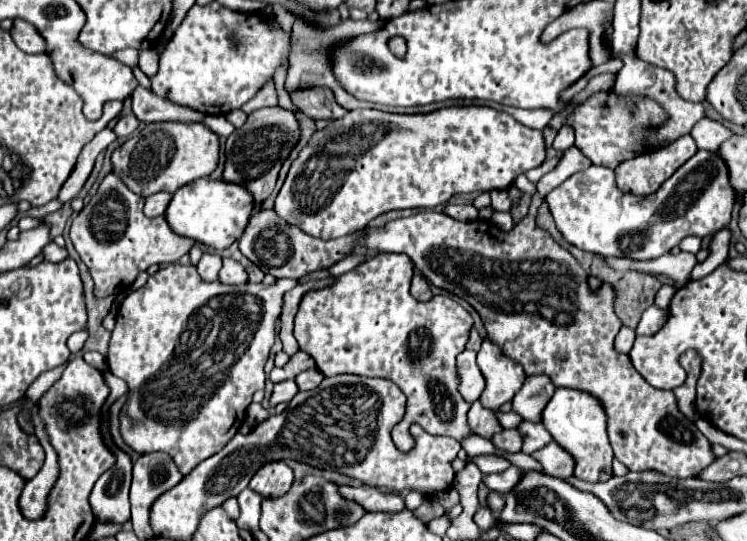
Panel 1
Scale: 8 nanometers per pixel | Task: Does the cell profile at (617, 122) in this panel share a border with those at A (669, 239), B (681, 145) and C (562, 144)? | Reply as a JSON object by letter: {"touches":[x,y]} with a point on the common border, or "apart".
{"A":{"touches":[602,166]},"B":{"touches":[632,158]},"C":{"touches":[573,132]}}

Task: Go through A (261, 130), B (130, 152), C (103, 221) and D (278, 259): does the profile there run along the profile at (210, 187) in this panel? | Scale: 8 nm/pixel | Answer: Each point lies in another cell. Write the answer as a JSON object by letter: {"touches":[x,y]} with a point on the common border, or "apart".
{"A":{"touches":[242,186]},"B":{"touches":[190,182]},"C":{"touches":[177,232]},"D":{"touches":[246,226]}}

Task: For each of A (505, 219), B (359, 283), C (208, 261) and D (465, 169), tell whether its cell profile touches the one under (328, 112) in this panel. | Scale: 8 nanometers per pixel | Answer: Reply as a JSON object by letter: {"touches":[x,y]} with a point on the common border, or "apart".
{"A":"apart","B":"apart","C":"apart","D":{"touches":[341,116]}}

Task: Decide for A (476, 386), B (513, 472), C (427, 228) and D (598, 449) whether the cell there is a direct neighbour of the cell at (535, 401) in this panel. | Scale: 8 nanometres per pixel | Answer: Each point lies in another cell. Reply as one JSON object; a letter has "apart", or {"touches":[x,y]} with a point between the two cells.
{"A":"apart","B":"apart","C":{"touches":[547,375]},"D":{"touches":[546,404]}}

